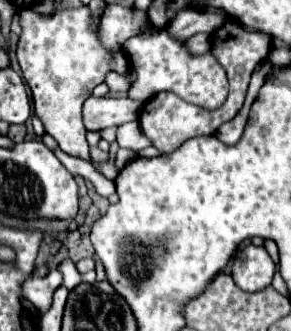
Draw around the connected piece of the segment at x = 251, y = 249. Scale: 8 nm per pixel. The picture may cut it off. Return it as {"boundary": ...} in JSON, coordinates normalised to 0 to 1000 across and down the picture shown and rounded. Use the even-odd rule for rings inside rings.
{"boundary":[[[845,743],[811,761],[804,804],[797,804],[797,840],[818,870],[838,882],[887,882],[907,876],[942,834],[942,792],[921,773],[907,749],[887,743]]]}

